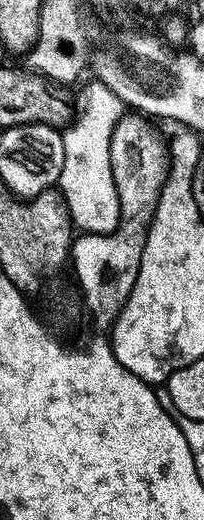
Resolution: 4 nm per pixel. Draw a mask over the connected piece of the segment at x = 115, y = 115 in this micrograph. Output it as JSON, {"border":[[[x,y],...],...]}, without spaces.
{"border":[[[91,80],[91,83],[88,84],[85,98],[87,103],[83,106],[83,112],[80,116],[78,113],[74,122],[62,131],[65,144],[65,164],[57,186],[67,203],[67,211],[71,213],[72,223],[78,229],[80,226],[80,231],[89,234],[112,234],[115,231],[115,225],[119,222],[119,197],[115,191],[111,171],[111,137],[116,124],[123,118],[125,107],[122,100],[104,82],[98,80]]]}

